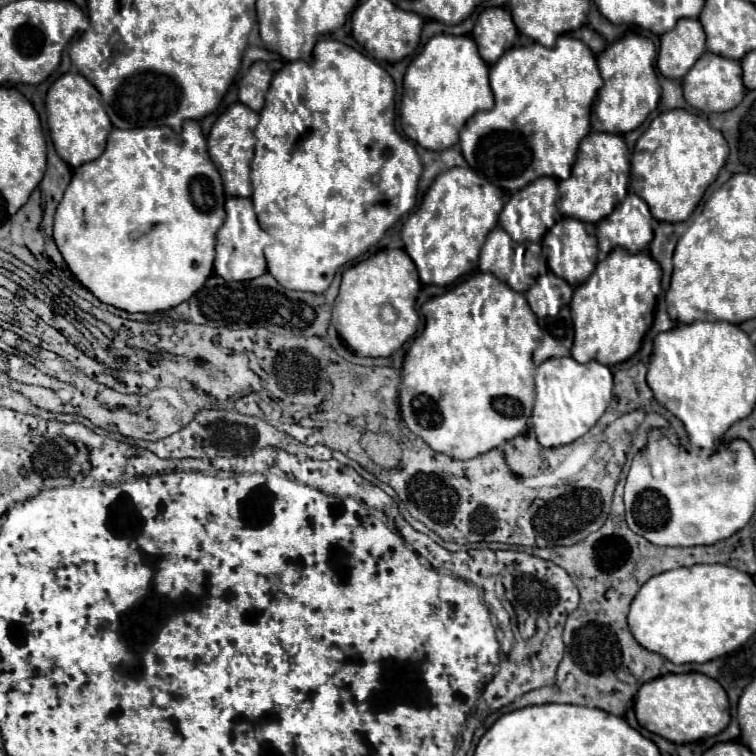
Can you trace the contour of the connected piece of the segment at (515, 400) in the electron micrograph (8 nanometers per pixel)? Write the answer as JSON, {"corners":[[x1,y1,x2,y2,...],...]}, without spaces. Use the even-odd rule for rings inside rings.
{"corners":[[475,273,469,279,457,283,447,293,443,293,439,297,433,297,427,303,423,303,421,305,421,315,425,317,425,329,421,331,421,335,417,339,414,339,411,349,405,355,401,368,403,381,401,381,401,389,399,389,401,415,403,415,403,421,407,423,407,427,411,429,411,433,415,433,417,437,421,437,433,451,451,455,455,459,473,459,473,457,477,457,481,453,487,453,487,451,491,451,495,447,501,447,505,441,513,439,513,435,519,435,529,425,529,417,531,417,531,409,533,409,533,399,535,399,533,351,539,347,539,343,543,339,543,331,539,329,537,317,533,315,527,299,525,299,525,295,513,291,507,283,499,281,491,273]]}

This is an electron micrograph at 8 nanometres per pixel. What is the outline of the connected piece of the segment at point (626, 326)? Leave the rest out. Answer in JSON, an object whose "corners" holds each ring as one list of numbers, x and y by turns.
{"corners":[[615,247,597,263,591,277,574,290,569,304,575,331,571,357,579,363,599,361,603,365,627,361,639,351,653,323,655,299,660,293,661,267,657,261,645,251,629,253,623,247]]}

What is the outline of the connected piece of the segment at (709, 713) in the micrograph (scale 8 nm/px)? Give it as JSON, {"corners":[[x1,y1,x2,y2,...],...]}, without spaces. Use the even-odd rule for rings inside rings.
{"corners":[[667,673,643,683,635,697,635,717,641,727,671,743,693,743,721,733,729,721,729,699,725,689,703,673]]}

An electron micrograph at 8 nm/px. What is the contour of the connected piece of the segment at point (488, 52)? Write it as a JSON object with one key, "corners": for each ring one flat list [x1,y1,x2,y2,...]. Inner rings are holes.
{"corners":[[489,7,479,15,471,37,475,39,485,63,493,65,509,47,513,47,517,27,507,9]]}

